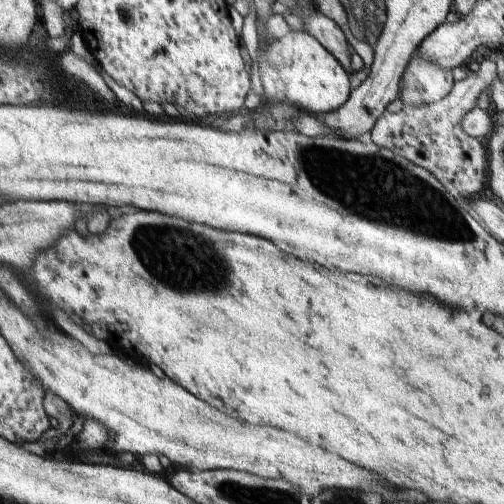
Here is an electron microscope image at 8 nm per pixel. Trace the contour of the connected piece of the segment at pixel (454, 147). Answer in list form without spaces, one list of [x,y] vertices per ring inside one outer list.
[[[470,73],[466,79],[456,81],[450,92],[439,101],[420,106],[410,106],[404,104],[398,112],[384,111],[375,122],[369,136],[370,140],[379,147],[390,149],[395,155],[400,155],[408,159],[419,167],[426,168],[441,183],[445,185],[447,190],[458,191],[460,196],[467,194],[478,194],[484,186],[486,180],[486,167],[488,166],[488,154],[486,152],[485,142],[481,139],[471,137],[463,129],[463,116],[465,117],[474,107],[477,106],[479,94],[488,85],[480,82],[478,75]]]

